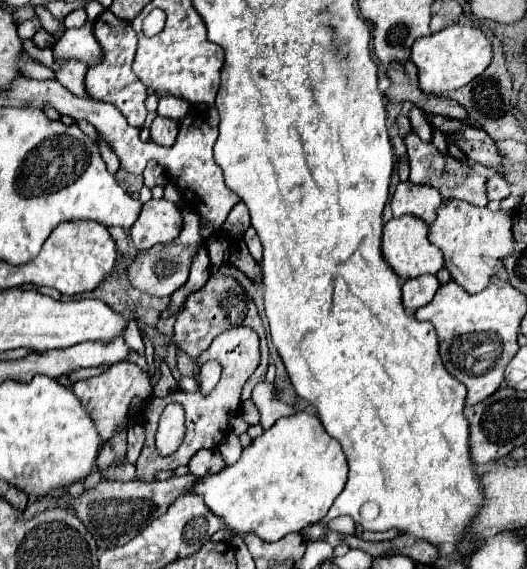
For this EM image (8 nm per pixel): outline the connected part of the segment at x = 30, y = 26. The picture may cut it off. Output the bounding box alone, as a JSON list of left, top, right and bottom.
[18,17,42,39]

